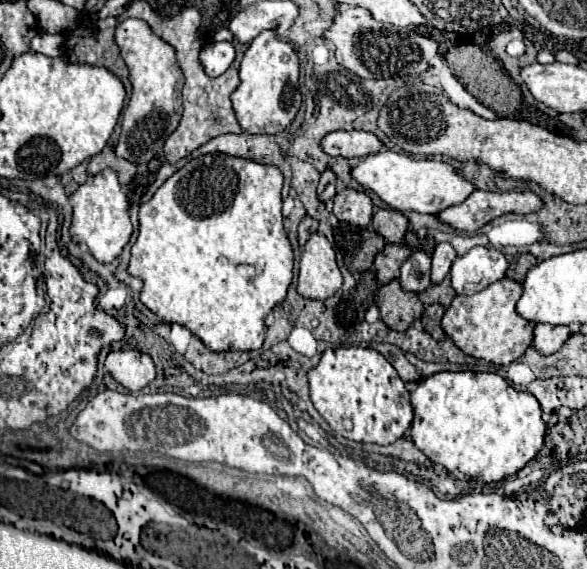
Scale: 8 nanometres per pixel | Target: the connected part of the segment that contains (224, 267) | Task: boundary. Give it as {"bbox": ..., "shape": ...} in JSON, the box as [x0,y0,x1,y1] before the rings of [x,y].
{"bbox":[127,154,293,350],"shape":[[[225,154],[187,162],[139,210],[139,236],[127,272],[143,280],[141,302],[165,324],[181,324],[209,350],[259,350],[267,314],[285,300],[293,278],[293,250],[281,216],[283,176],[275,166]]]}

